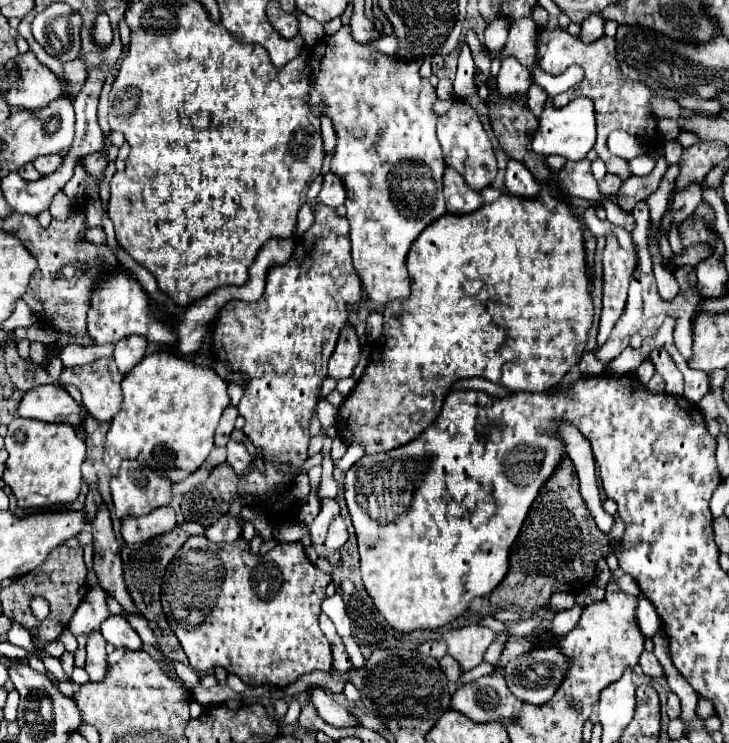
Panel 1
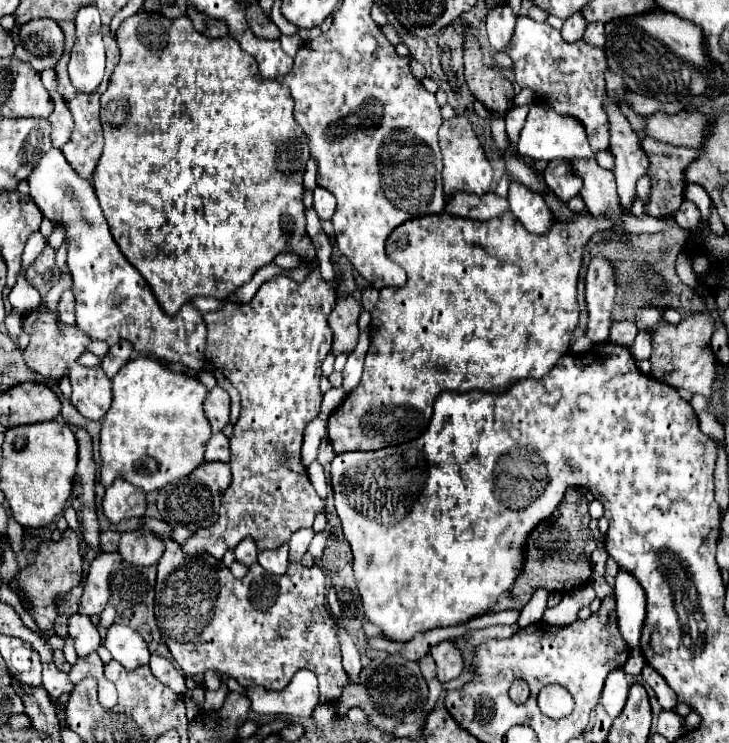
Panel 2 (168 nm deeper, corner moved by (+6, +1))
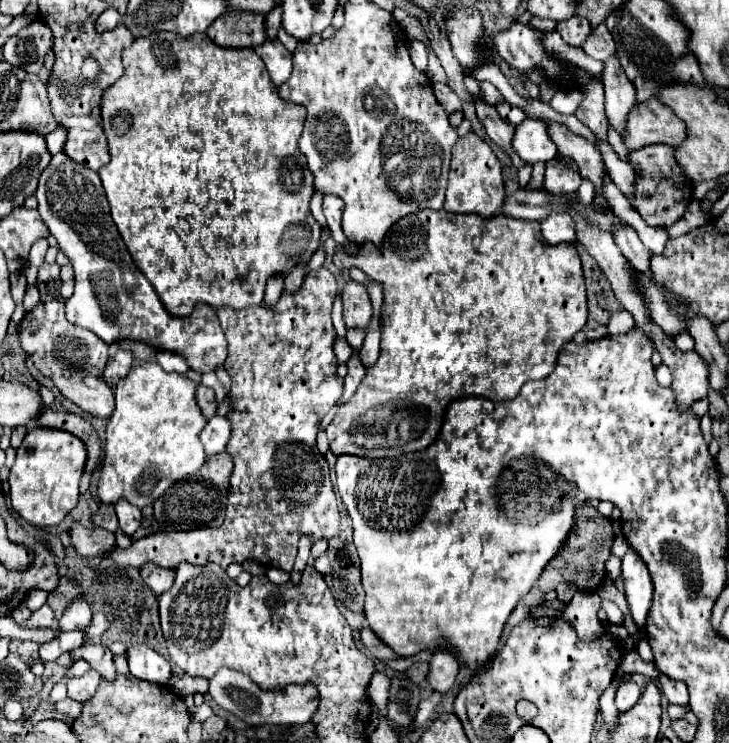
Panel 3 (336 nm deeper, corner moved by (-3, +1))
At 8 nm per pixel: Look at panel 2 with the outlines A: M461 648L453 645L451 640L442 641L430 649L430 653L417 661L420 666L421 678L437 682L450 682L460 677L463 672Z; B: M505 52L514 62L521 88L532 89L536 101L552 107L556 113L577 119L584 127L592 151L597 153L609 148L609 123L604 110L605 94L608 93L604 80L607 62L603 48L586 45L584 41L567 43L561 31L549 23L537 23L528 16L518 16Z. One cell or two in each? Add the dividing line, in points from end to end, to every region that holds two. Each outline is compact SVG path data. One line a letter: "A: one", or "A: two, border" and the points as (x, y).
A: two, border (428, 654), (435, 663), (435, 678)
B: one

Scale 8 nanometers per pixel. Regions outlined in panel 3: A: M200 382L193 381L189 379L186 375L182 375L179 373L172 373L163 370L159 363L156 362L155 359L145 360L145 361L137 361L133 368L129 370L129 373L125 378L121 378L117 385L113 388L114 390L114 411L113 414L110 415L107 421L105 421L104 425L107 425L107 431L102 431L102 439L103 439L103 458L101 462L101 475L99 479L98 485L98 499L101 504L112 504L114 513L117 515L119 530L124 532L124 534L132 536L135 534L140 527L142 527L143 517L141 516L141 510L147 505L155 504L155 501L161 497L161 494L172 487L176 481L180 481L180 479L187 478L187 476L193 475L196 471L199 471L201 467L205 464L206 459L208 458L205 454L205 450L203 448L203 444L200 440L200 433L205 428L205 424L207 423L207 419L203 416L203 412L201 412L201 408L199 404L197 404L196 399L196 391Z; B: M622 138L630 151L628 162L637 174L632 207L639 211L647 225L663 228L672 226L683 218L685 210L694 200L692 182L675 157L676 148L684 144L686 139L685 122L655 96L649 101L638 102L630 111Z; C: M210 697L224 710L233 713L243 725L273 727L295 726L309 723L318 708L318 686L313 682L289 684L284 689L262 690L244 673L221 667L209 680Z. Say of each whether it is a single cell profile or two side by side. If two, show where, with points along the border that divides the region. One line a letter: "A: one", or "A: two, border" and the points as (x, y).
A: two, border (112, 504), (123, 498), (141, 509)
B: two, border (675, 148), (665, 143), (655, 143), (641, 146), (630, 152)
C: one

